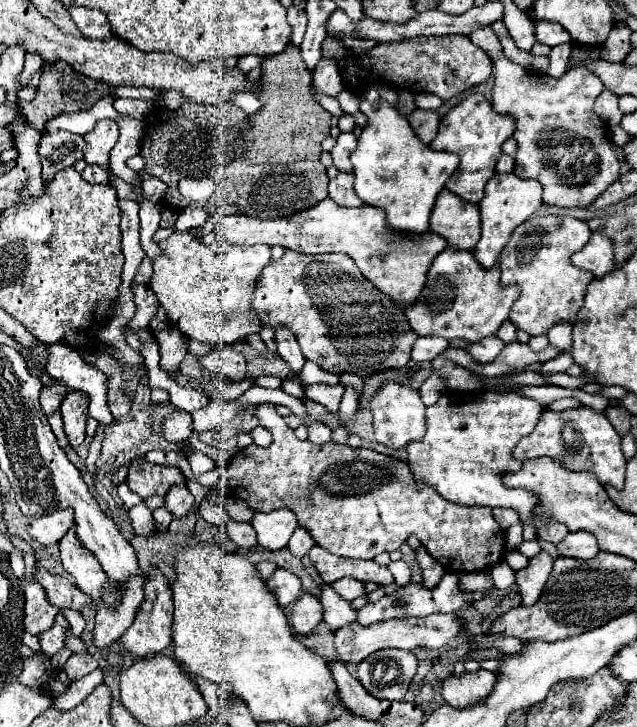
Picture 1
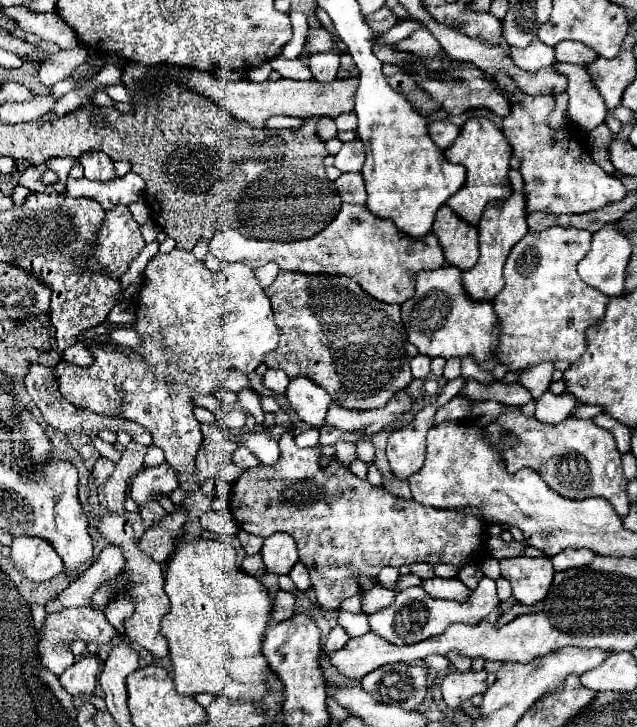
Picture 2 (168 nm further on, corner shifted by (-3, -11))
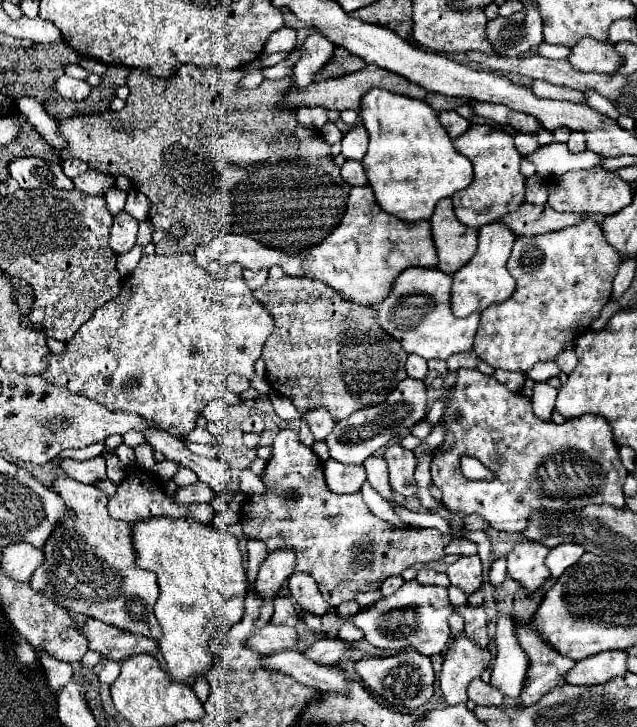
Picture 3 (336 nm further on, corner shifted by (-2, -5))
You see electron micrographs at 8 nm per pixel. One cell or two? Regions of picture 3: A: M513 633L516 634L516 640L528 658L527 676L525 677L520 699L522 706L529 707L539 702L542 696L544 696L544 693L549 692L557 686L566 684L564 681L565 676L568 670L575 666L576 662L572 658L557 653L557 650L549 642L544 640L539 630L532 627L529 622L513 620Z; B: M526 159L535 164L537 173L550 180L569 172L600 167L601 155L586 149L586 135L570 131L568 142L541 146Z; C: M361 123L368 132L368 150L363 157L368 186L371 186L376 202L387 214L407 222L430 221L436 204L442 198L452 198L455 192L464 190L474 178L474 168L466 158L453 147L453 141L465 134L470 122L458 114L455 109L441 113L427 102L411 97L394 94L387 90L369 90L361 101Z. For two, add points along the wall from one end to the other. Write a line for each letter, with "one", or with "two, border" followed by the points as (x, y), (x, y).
A: one
B: two, border (566, 143), (566, 147), (574, 153), (585, 149)
C: two, border (439, 113), (438, 118), (446, 133), (452, 139)

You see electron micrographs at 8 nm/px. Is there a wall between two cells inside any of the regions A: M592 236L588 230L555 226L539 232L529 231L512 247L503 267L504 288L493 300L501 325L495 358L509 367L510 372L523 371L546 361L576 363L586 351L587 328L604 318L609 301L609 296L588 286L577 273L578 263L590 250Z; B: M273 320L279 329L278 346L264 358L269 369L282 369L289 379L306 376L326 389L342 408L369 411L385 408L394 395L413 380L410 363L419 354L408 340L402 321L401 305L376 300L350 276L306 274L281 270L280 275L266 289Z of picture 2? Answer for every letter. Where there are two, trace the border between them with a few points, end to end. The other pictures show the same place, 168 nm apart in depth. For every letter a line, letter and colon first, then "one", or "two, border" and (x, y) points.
A: one
B: one

